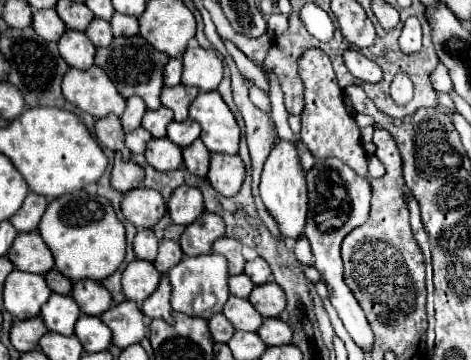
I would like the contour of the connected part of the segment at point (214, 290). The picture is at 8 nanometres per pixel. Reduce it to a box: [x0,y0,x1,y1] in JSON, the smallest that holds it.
[168,253,228,319]

